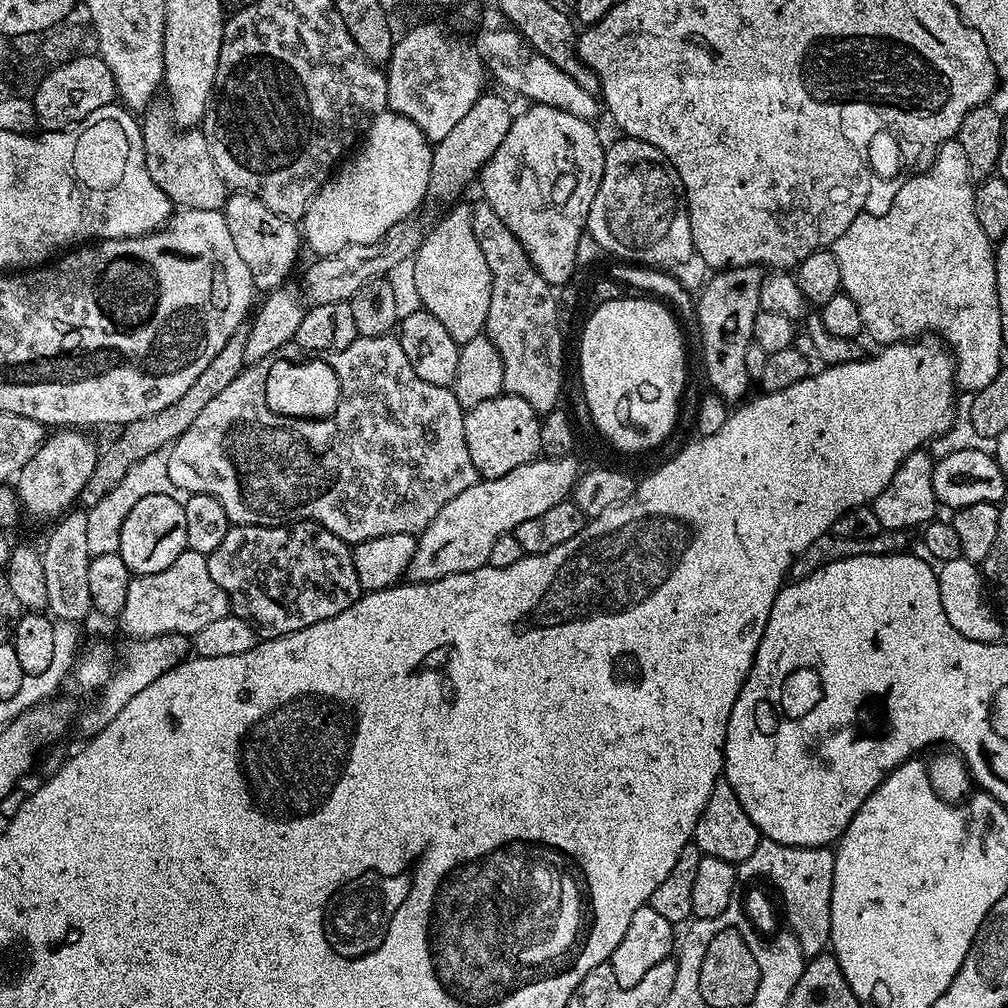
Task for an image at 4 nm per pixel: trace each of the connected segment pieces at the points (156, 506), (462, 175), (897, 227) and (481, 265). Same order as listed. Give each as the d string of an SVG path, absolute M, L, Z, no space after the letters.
M161 490L158 493L152 493L148 497L138 501L133 509L122 522L119 551L122 562L128 567L129 573L136 576L149 576L150 574L158 574L158 570L166 570L166 566L170 566L170 562L174 562L174 558L178 558L187 549L186 542L186 510L183 503L172 496L167 496L167 491Z
M483 93L479 99L470 106L466 115L458 121L458 126L446 134L446 138L435 141L432 150L432 165L430 166L430 178L428 179L428 196L448 196L456 192L464 184L468 175L477 171L481 163L480 144L495 146L499 144L504 131L513 121L513 115L508 110L507 102L494 95Z
M956 138L946 140L939 148L935 149L931 157L932 165L925 172L920 172L917 176L912 176L896 192L896 197L892 200L892 205L885 210L881 216L871 216L868 210L855 216L846 226L846 230L836 237L834 251L836 261L840 267L840 287L845 294L854 300L854 306L858 306L858 314L862 314L864 323L863 331L869 332L880 346L898 344L911 341L919 332L924 332L929 328L932 332L937 332L945 340L947 347L954 357L954 384L957 389L965 388L968 394L981 392L1000 373L1002 361L1000 361L1000 351L1006 348L1006 342L1002 338L1002 314L998 306L998 286L996 285L996 258L994 255L994 244L982 234L982 226L978 226L978 218L974 218L974 184L968 181L970 167L967 162L966 153Z
M466 207L448 212L420 241L413 266L417 301L446 330L451 340L462 346L483 331L488 316L492 275L472 234L472 214Z

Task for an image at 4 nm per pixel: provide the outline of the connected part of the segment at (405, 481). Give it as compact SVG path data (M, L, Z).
M253 365L245 367L218 398L213 398L206 405L206 410L194 418L194 422L187 430L180 435L180 439L171 445L171 449L176 452L176 460L184 460L200 480L204 480L204 468L211 464L215 472L222 472L224 469L231 469L234 473L235 483L240 485L241 494L247 500L252 500L256 508L264 508L264 512L276 512L276 516L293 516L296 522L300 522L300 512L304 512L304 522L315 522L326 530L330 530L339 540L347 542L349 545L358 545L363 540L378 538L386 534L402 534L411 532L419 534L424 531L424 527L430 523L462 490L474 486L478 479L478 473L474 462L470 462L470 450L466 450L466 434L464 433L464 414L465 409L461 408L456 401L456 396L452 393L451 387L442 384L431 384L425 380L420 380L417 376L412 380L412 388L408 386L394 386L394 384L378 384L378 388L370 388L366 396L338 396L335 401L335 411L327 418L321 419L313 428L300 428L302 426L299 419L290 416L282 416L270 408L267 402L267 369L263 365Z

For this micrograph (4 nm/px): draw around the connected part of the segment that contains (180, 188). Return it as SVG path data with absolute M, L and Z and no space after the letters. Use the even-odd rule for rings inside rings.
M153 102L143 110L142 131L146 170L150 170L150 178L154 178L162 194L172 199L173 205L181 209L215 212L223 209L224 203L228 201L230 189L210 154L210 146L203 131L178 130L172 122L172 113L164 102Z

